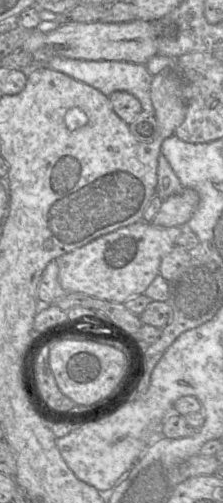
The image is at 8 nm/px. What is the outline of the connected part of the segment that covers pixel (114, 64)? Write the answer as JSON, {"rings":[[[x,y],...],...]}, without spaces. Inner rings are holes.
{"rings":[[[51,56],[47,60],[47,66],[97,89],[106,96],[111,95],[115,91],[128,92],[140,101],[144,112],[154,113],[150,94],[153,76],[148,72],[144,64],[106,60],[80,60]]]}

